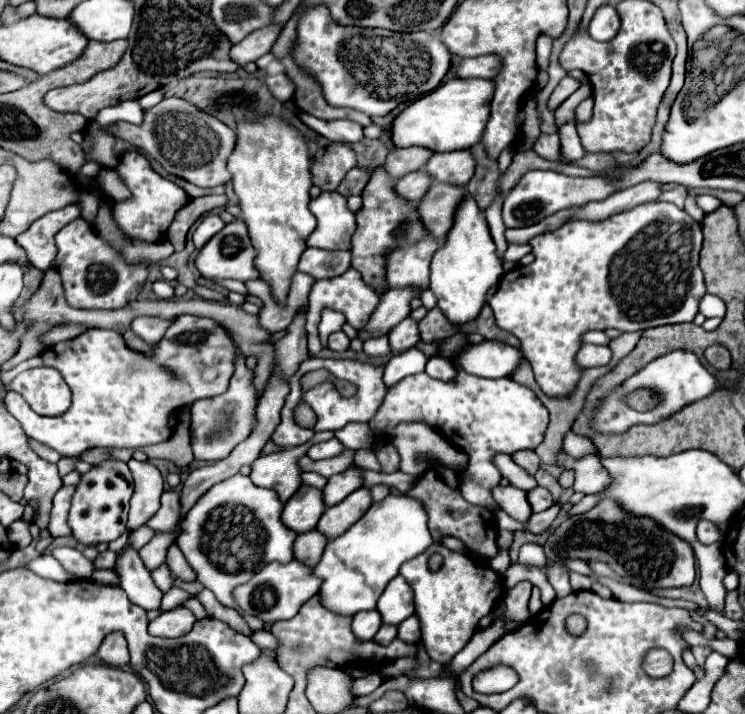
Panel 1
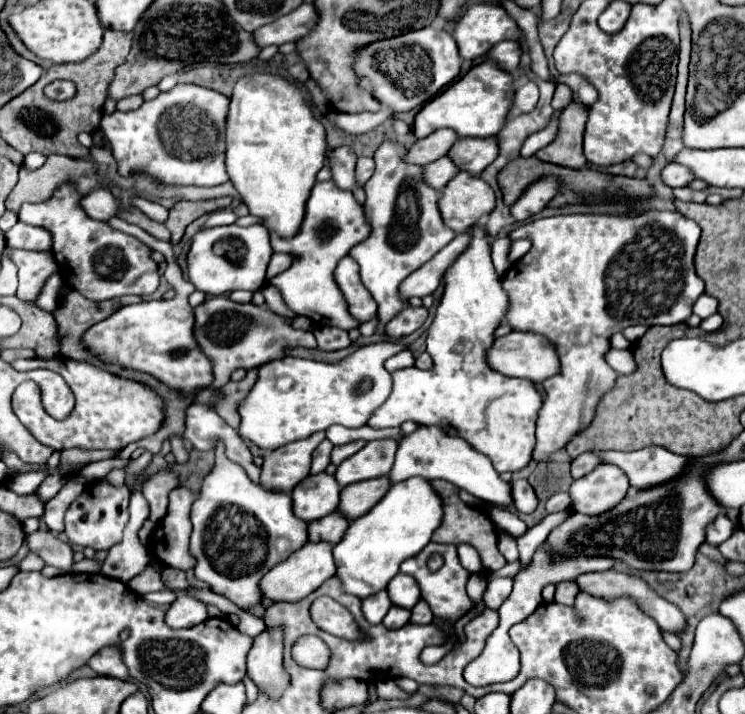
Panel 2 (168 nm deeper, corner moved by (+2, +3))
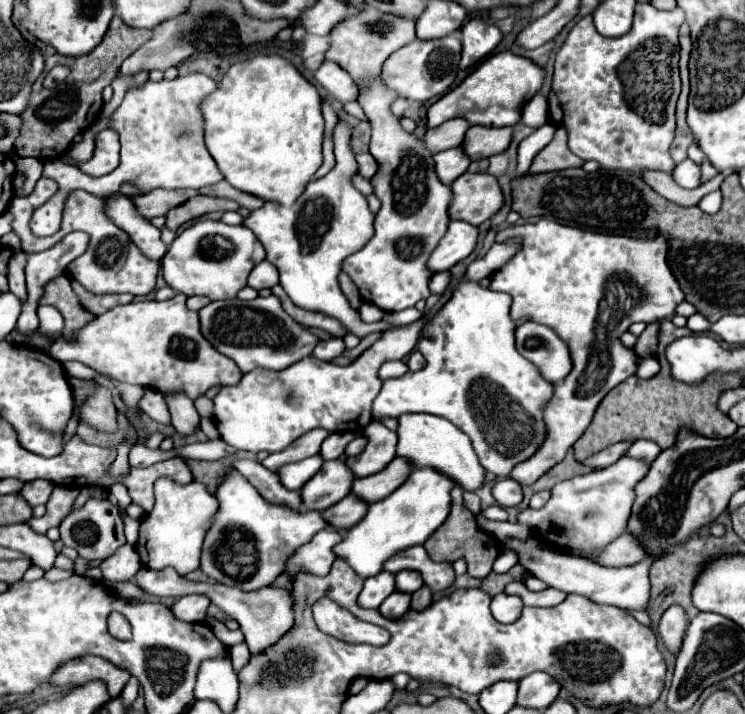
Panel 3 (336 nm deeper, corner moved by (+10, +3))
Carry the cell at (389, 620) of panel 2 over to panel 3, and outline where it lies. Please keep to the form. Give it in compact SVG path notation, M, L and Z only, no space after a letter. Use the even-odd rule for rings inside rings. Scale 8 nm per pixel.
M394 591L392 595L388 595L384 599L384 603L380 605L380 613L384 617L402 617L402 613L406 613L410 609L410 599L412 595L410 593L400 593L400 591Z

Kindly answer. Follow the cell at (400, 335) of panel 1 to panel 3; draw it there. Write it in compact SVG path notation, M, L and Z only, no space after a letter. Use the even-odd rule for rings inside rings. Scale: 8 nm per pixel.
M410 307L410 309L398 311L398 313L386 313L384 321L394 323L394 325L408 325L408 323L412 323L412 321L416 321L420 317L422 317L422 313L418 309L414 309L414 307Z

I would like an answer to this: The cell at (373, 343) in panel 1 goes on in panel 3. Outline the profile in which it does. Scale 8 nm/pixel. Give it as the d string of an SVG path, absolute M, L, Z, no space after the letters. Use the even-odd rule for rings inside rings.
M380 75L360 83L358 103L372 123L370 153L380 163L372 185L382 207L374 221L374 237L358 253L350 255L342 267L356 283L360 297L388 313L414 307L418 301L432 295L428 283L434 273L428 269L428 259L446 235L450 223L450 215L446 217L446 213L452 201L452 189L438 179L432 153L426 149L424 141L414 133L406 133L400 125L400 117L390 111L396 99L398 93L386 87Z

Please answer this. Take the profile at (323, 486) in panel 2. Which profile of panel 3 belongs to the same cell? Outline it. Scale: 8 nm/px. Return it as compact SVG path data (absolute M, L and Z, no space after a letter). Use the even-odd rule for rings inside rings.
M334 459L326 461L322 469L302 487L302 501L306 509L324 511L344 499L354 481L354 473L346 465L346 459Z

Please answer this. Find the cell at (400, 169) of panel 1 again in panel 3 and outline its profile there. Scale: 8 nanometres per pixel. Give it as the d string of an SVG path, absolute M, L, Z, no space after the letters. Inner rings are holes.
M462 117L450 119L450 121L434 127L434 129L428 129L428 133L424 137L424 143L432 153L452 149L452 147L460 147L468 127L470 127L470 123Z

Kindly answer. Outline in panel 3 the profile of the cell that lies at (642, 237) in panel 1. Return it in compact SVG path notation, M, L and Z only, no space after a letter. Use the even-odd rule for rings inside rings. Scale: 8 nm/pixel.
M541 217L536 223L500 229L496 235L496 241L504 243L514 237L522 239L522 247L504 267L492 273L490 289L504 291L512 297L510 315L514 321L522 317L530 317L532 321L552 327L568 343L572 363L574 363L572 373L564 381L554 385L554 397L544 409L548 437L538 449L538 455L530 457L530 461L524 461L522 465L516 465L516 469L510 473L510 477L524 487L524 485L536 483L554 465L558 465L568 453L568 449L586 431L586 427L590 425L594 417L596 407L606 397L606 393L612 391L616 385L620 385L624 379L636 375L640 359L634 357L634 351L622 345L620 341L622 333L628 331L628 327L638 321L652 323L660 319L670 319L674 315L676 305L684 301L684 293L680 285L674 281L670 267L666 265L666 249L668 249L666 239L658 235L650 239L604 235L604 233L582 231L576 227L564 227L554 217Z

